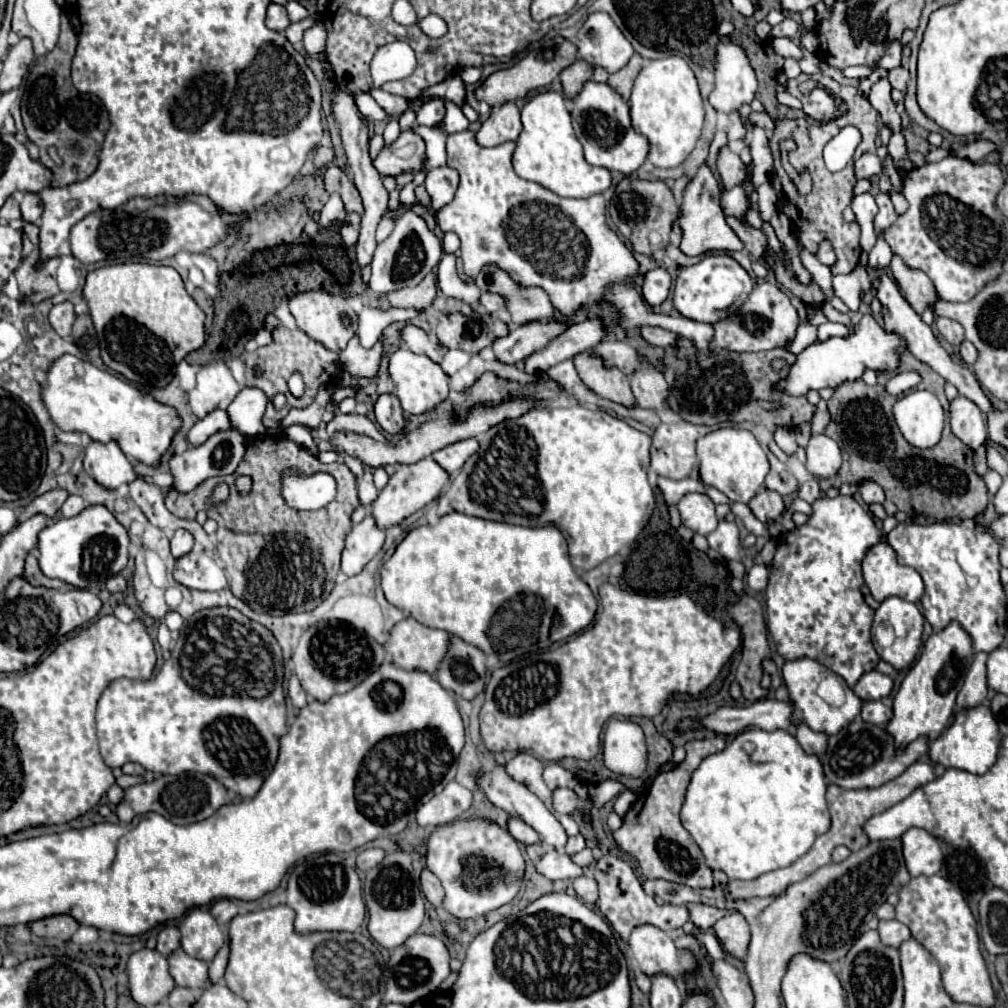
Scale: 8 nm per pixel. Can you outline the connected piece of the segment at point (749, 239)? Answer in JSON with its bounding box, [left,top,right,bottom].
[728,216,774,260]

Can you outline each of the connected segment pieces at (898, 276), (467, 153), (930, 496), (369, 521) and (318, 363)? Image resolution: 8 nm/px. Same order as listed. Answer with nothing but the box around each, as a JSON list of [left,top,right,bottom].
[[890,256,938,314],[438,130,714,352],[820,372,988,520],[340,514,384,576],[246,326,338,426]]

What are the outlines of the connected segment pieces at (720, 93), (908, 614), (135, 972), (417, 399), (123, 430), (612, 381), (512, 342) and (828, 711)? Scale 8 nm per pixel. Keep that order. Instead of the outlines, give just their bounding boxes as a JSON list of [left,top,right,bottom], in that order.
[[708,40,756,112],[874,596,924,670],[128,948,174,1006],[390,348,448,414],[42,354,182,466],[574,352,636,408],[492,322,566,364],[782,658,862,736]]

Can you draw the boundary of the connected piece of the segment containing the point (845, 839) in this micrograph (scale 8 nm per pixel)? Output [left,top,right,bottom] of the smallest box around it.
[726,762,936,900]

